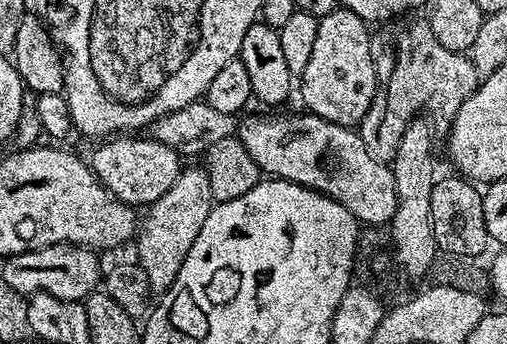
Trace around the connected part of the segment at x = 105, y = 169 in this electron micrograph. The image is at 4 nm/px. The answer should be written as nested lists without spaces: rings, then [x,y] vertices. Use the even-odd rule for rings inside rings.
[[[126,134],[99,143],[102,145],[95,150],[94,157],[89,157],[88,163],[94,169],[98,181],[110,191],[115,200],[124,202],[135,210],[142,210],[154,204],[156,198],[164,198],[164,194],[168,194],[172,182],[176,182],[182,173],[184,160],[176,150],[172,150],[172,146],[164,146],[164,142],[149,138],[134,139],[138,138]]]

